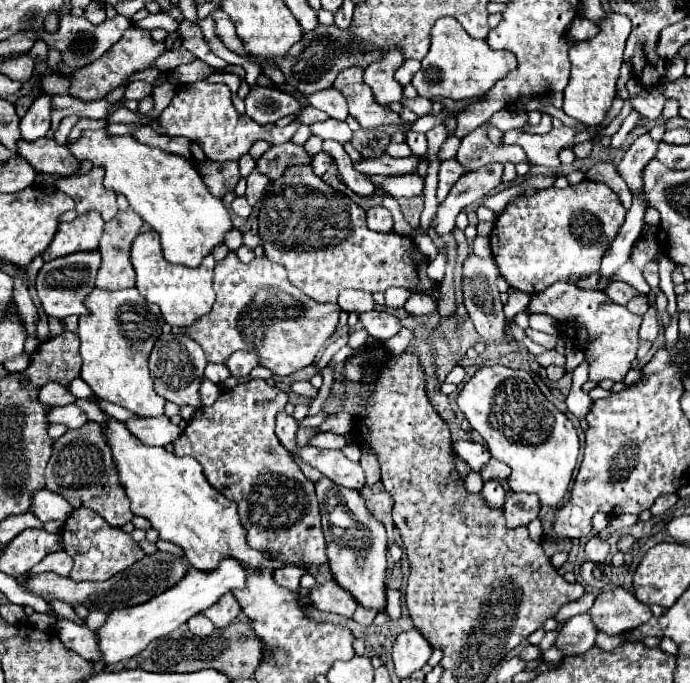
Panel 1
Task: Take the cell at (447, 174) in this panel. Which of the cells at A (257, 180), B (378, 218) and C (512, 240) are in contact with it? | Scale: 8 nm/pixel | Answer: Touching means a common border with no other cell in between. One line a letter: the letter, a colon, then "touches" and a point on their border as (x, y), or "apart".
A: apart
B: apart
C: apart

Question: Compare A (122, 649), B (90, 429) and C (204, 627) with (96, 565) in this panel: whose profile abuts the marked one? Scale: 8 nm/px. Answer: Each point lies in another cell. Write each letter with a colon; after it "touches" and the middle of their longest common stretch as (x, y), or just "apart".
A: apart
B: touches (99, 515)
C: apart

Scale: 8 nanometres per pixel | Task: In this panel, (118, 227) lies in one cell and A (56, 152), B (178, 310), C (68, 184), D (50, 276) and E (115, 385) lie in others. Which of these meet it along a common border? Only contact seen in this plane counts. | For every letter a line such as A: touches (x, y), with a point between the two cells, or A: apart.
A: apart
B: touches (130, 261)
C: touches (112, 217)
D: touches (99, 267)
E: touches (113, 291)

